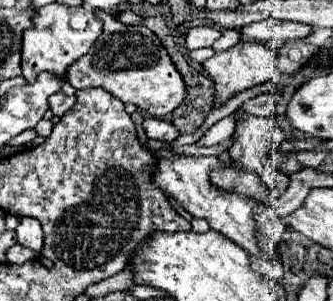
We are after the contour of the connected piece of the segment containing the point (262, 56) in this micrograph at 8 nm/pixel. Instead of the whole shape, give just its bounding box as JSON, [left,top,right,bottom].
[203,37,277,105]

